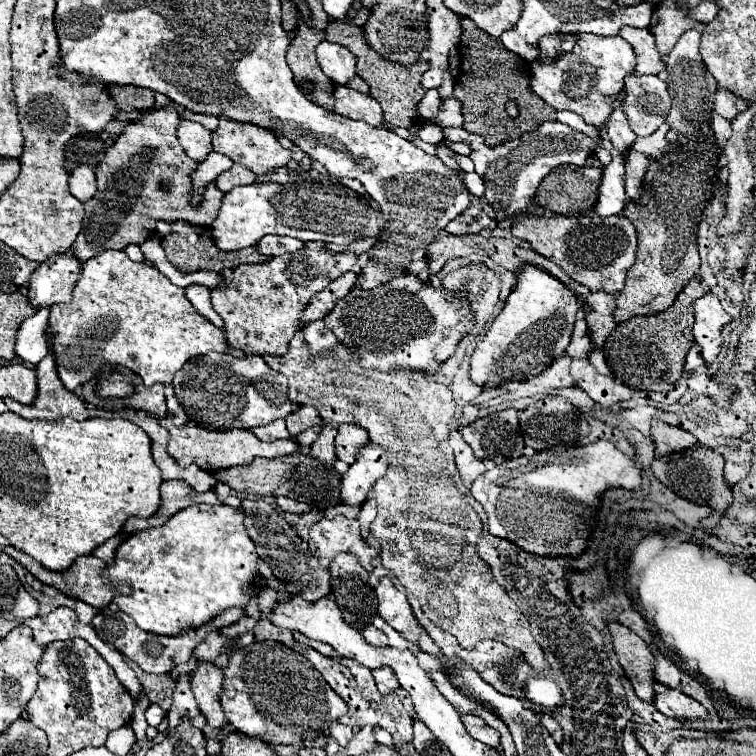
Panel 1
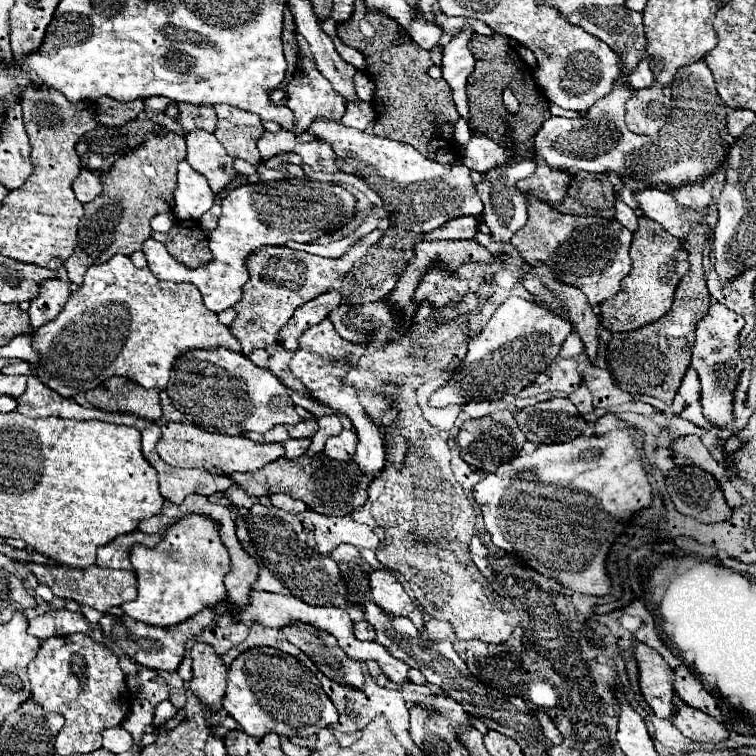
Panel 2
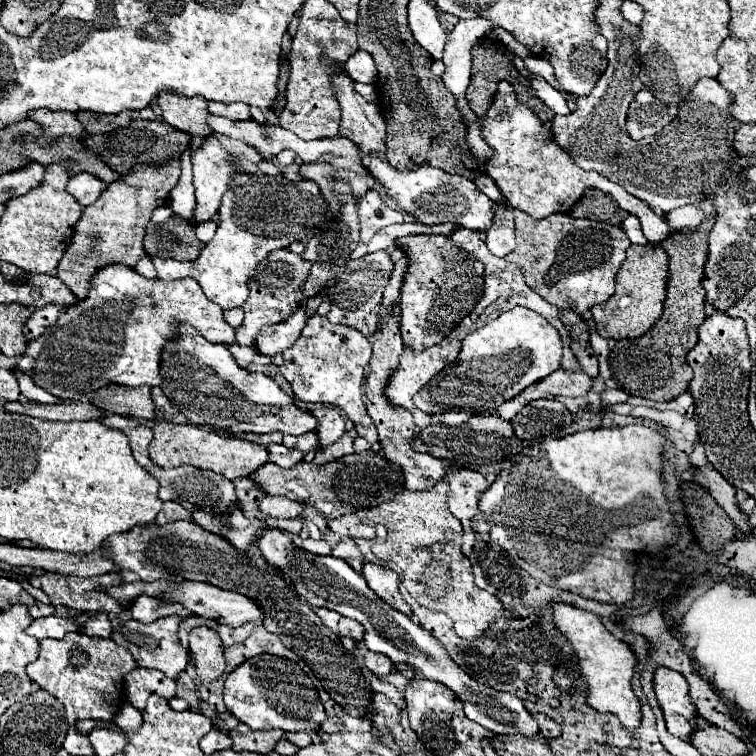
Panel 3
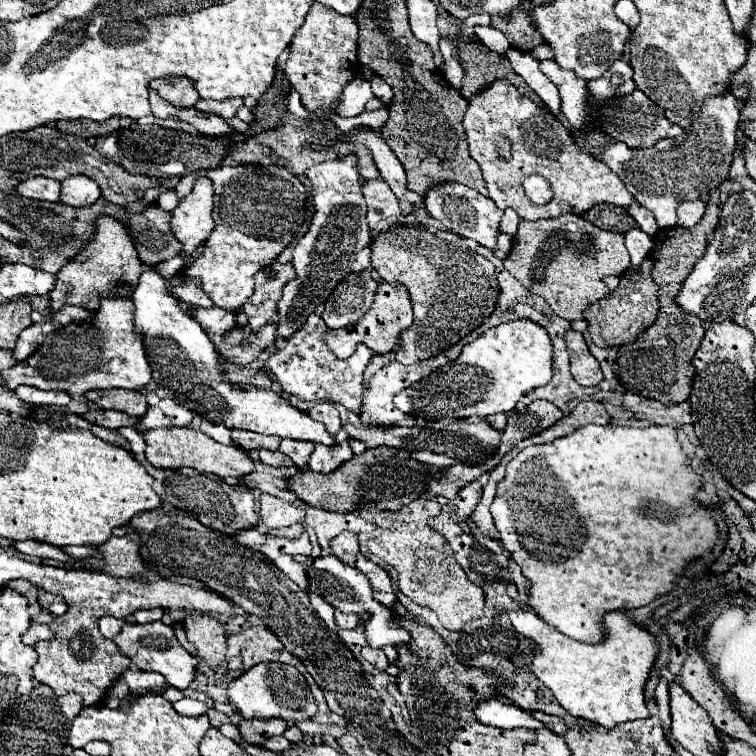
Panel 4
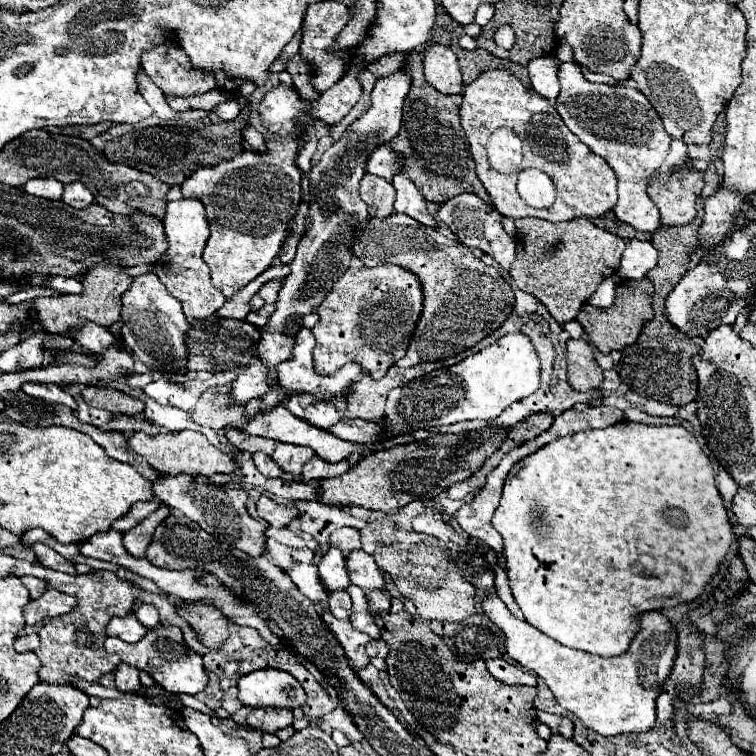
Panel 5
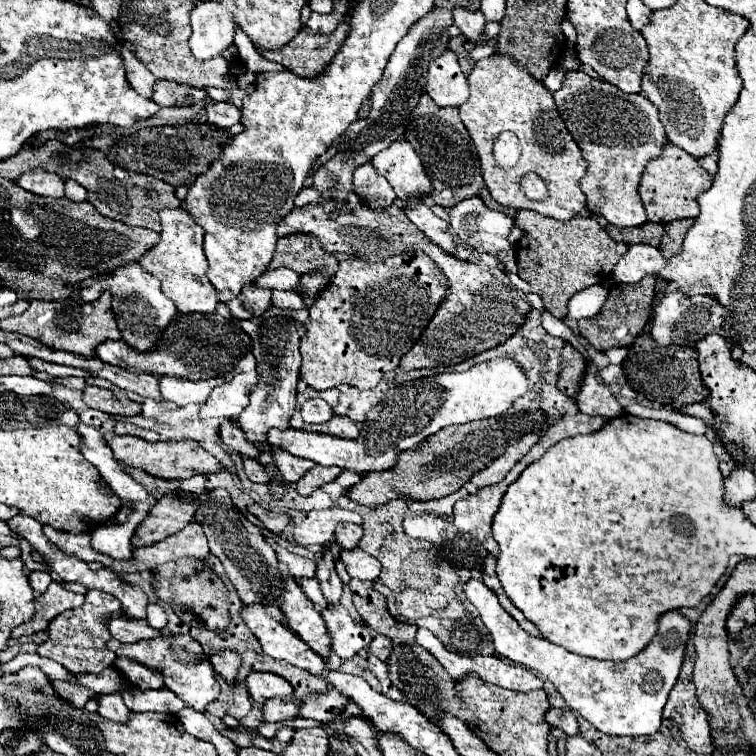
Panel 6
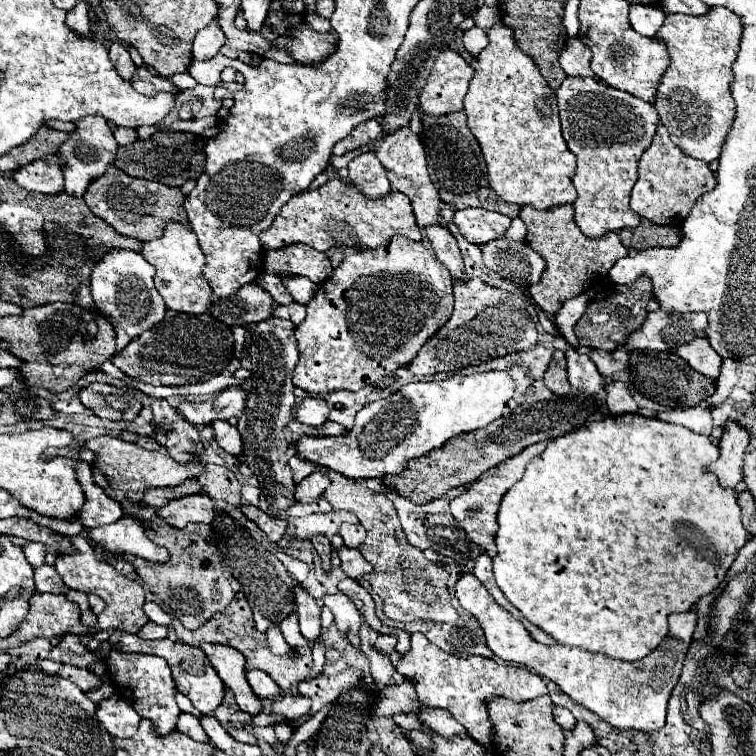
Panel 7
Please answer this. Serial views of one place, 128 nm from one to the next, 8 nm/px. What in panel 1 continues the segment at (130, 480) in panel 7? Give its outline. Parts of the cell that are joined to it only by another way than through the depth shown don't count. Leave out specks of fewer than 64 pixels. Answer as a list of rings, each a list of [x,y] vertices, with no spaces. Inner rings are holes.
[[[184,426],[184,428],[170,428],[170,442],[168,442],[168,454],[174,456],[182,466],[188,464],[198,464],[206,472],[214,472],[220,468],[230,468],[238,464],[246,464],[256,456],[264,458],[278,458],[278,456],[288,456],[294,452],[300,452],[302,446],[288,438],[288,440],[274,440],[274,442],[262,442],[258,440],[250,430],[204,430],[200,426]]]

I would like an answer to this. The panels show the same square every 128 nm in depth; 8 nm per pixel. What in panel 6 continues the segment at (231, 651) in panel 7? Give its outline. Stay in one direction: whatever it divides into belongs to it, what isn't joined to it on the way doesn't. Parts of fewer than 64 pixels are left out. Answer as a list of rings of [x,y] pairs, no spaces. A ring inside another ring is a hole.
[[[222,650],[222,652],[218,652],[218,654],[212,654],[212,656],[210,656],[210,662],[212,662],[214,670],[216,670],[228,684],[234,682],[236,674],[238,674],[238,668],[240,668],[240,658],[238,658],[234,652]]]

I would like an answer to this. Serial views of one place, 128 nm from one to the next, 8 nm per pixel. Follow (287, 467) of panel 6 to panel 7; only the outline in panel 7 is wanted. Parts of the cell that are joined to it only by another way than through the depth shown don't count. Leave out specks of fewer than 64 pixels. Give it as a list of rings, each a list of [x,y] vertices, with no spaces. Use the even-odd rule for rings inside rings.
[[[290,456],[288,464],[290,464],[290,468],[292,468],[292,474],[294,474],[296,484],[302,482],[308,474],[314,472],[314,464],[308,462],[308,460],[302,460],[302,458],[298,458],[298,456]]]

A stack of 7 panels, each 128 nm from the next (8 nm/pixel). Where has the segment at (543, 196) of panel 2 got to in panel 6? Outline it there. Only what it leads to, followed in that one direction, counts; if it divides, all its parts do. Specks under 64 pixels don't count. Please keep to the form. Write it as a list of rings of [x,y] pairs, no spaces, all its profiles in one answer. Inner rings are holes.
[[[500,54],[478,60],[468,76],[468,84],[470,98],[458,110],[476,146],[482,178],[490,196],[506,208],[534,210],[560,222],[572,220],[574,216],[590,216],[604,224],[602,216],[588,210],[586,194],[580,188],[588,164],[582,158],[582,150],[566,130],[552,102],[552,94],[526,70],[516,66],[510,56]],[[530,170],[540,172],[548,184],[548,198],[544,202],[528,200],[522,194],[520,178]]]

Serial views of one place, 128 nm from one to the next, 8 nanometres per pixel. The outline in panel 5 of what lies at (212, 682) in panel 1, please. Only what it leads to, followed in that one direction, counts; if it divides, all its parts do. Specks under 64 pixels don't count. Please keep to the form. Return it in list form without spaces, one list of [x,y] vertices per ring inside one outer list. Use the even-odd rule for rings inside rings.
[[[196,602],[178,608],[178,614],[194,628],[198,640],[206,648],[210,650],[222,648],[224,640],[228,638],[228,620],[218,608],[206,602]]]

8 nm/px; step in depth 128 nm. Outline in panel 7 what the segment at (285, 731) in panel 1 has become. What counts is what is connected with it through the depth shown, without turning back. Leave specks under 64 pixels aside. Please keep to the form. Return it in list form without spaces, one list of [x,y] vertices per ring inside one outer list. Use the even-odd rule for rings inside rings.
[[[250,670],[246,674],[246,678],[248,678],[248,684],[252,686],[252,690],[258,698],[276,698],[276,696],[280,696],[280,686],[270,676],[266,676],[264,672]]]

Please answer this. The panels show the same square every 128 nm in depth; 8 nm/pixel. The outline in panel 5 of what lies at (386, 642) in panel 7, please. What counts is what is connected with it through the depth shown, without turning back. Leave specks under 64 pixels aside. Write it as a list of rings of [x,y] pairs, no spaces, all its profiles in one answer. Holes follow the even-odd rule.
[[[372,640],[368,646],[366,646],[366,654],[370,658],[378,656],[378,658],[386,658],[388,656],[388,646],[382,642],[382,640]]]

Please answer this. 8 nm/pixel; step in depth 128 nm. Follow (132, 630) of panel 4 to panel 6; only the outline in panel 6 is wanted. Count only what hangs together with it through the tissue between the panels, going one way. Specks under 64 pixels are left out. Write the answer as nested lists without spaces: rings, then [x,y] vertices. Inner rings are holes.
[[[164,634],[164,636],[152,638],[152,640],[140,640],[134,644],[122,644],[112,638],[110,642],[106,642],[106,648],[112,650],[118,658],[136,660],[136,662],[160,672],[164,676],[164,686],[170,688],[172,692],[176,692],[178,698],[186,702],[186,706],[192,706],[198,712],[204,712],[206,704],[218,698],[220,686],[214,678],[212,664],[208,660],[208,656],[202,652],[202,646],[188,634]]]

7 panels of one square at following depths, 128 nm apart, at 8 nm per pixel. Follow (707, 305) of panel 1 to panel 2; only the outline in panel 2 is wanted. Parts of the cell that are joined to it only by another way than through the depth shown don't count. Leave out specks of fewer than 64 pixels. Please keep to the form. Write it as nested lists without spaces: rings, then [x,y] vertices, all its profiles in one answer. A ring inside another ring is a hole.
[[[712,302],[704,318],[696,324],[696,342],[692,348],[692,368],[698,372],[702,382],[702,410],[704,416],[718,424],[726,426],[732,422],[732,392],[738,382],[738,374],[744,368],[744,362],[738,352],[738,332],[744,328],[744,318],[728,310],[720,302]]]

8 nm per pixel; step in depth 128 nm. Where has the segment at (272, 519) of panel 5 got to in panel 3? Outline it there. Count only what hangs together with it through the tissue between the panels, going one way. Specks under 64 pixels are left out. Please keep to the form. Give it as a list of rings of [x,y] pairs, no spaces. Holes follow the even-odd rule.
[[[266,494],[264,500],[260,502],[260,512],[258,518],[264,520],[266,516],[276,516],[276,518],[296,518],[304,512],[304,504],[290,500],[288,496],[270,496]]]

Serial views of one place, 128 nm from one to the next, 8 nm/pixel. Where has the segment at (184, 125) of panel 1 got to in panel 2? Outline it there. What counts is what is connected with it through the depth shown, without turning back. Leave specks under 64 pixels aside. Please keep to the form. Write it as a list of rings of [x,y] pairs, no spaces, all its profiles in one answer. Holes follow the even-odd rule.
[[[202,130],[186,132],[186,148],[186,160],[194,170],[208,178],[214,194],[222,192],[226,184],[236,176],[232,166],[234,158],[226,154],[224,146],[216,140],[214,134]]]

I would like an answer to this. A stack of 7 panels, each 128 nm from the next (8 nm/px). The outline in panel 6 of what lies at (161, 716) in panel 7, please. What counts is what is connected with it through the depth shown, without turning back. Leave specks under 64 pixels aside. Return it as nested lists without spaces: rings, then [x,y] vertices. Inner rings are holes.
[[[116,660],[114,668],[120,670],[128,678],[130,686],[134,686],[138,690],[152,690],[152,688],[158,690],[164,686],[160,672],[152,672],[134,660]]]

